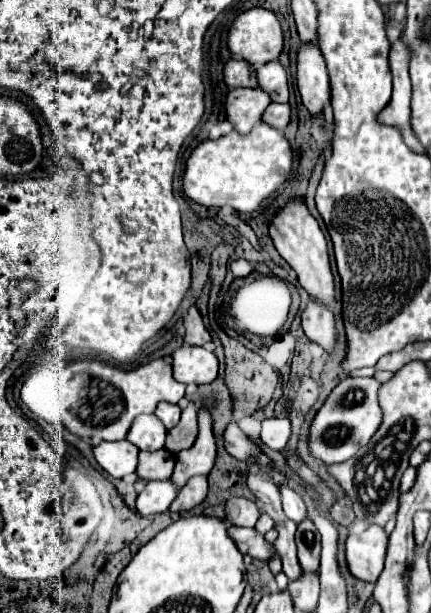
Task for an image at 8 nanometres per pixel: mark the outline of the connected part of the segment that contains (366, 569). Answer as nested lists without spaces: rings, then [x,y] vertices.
[[[371,525],[359,535],[349,535],[345,541],[345,559],[349,573],[359,581],[375,583],[379,571],[383,571],[383,559],[387,551],[387,533],[381,527]]]

